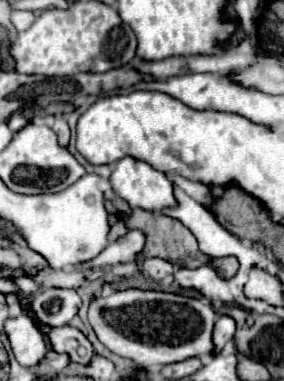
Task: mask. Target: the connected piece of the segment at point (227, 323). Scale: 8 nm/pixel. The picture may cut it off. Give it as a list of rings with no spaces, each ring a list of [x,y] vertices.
[[[220,316],[220,318],[218,318],[218,322],[216,322],[216,326],[214,326],[214,334],[212,334],[214,354],[218,354],[228,340],[232,340],[234,328],[236,328],[236,326],[234,326],[234,320],[232,320],[230,316]]]

